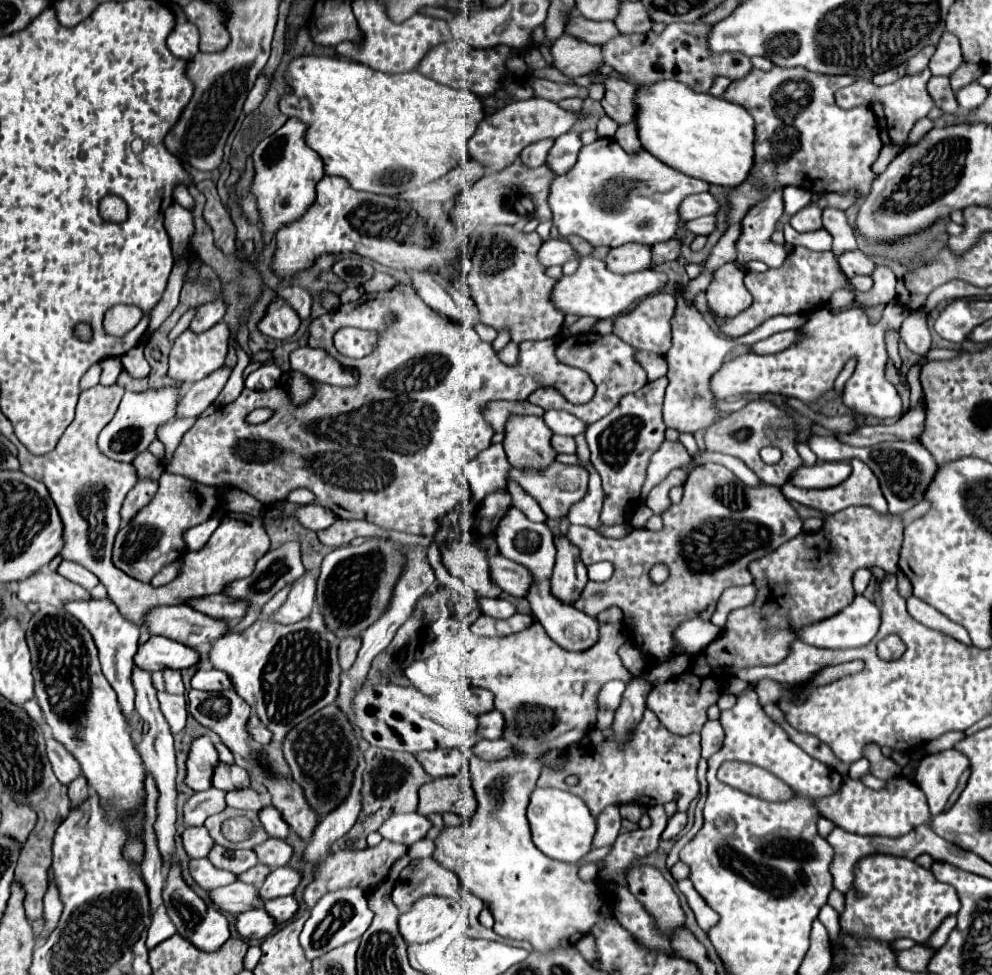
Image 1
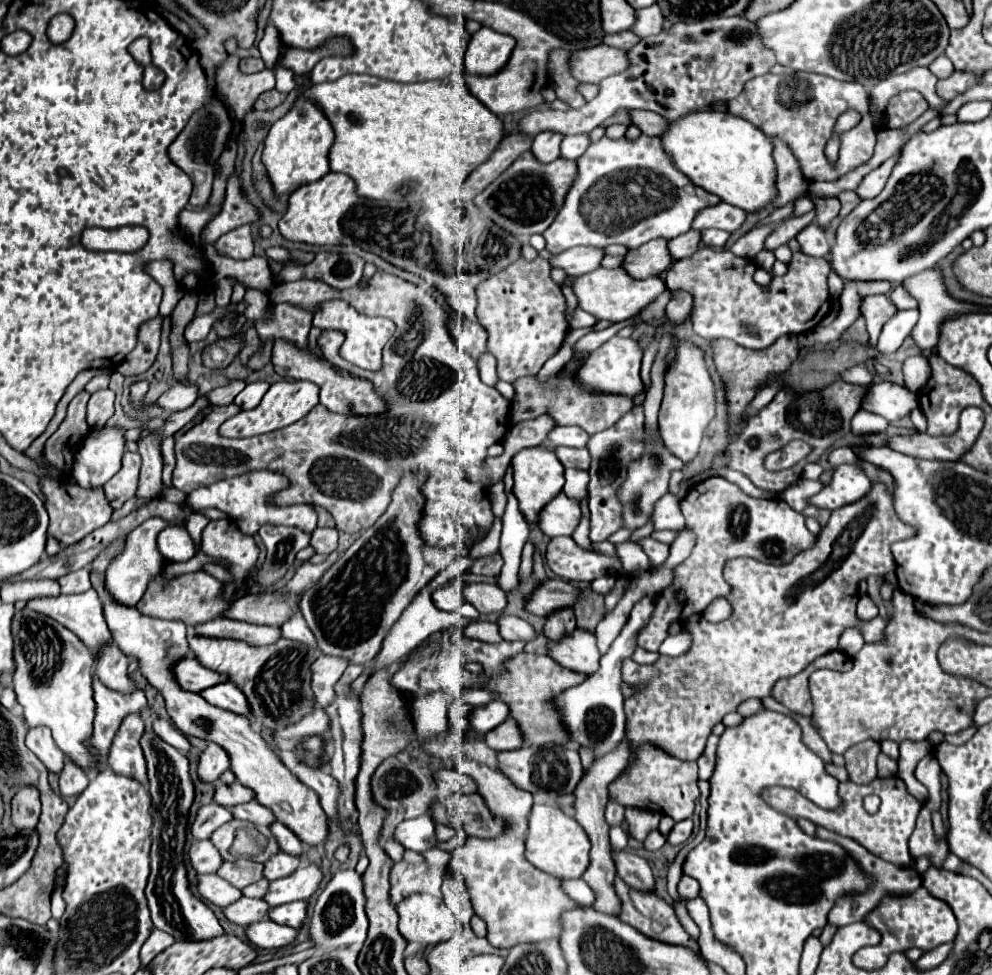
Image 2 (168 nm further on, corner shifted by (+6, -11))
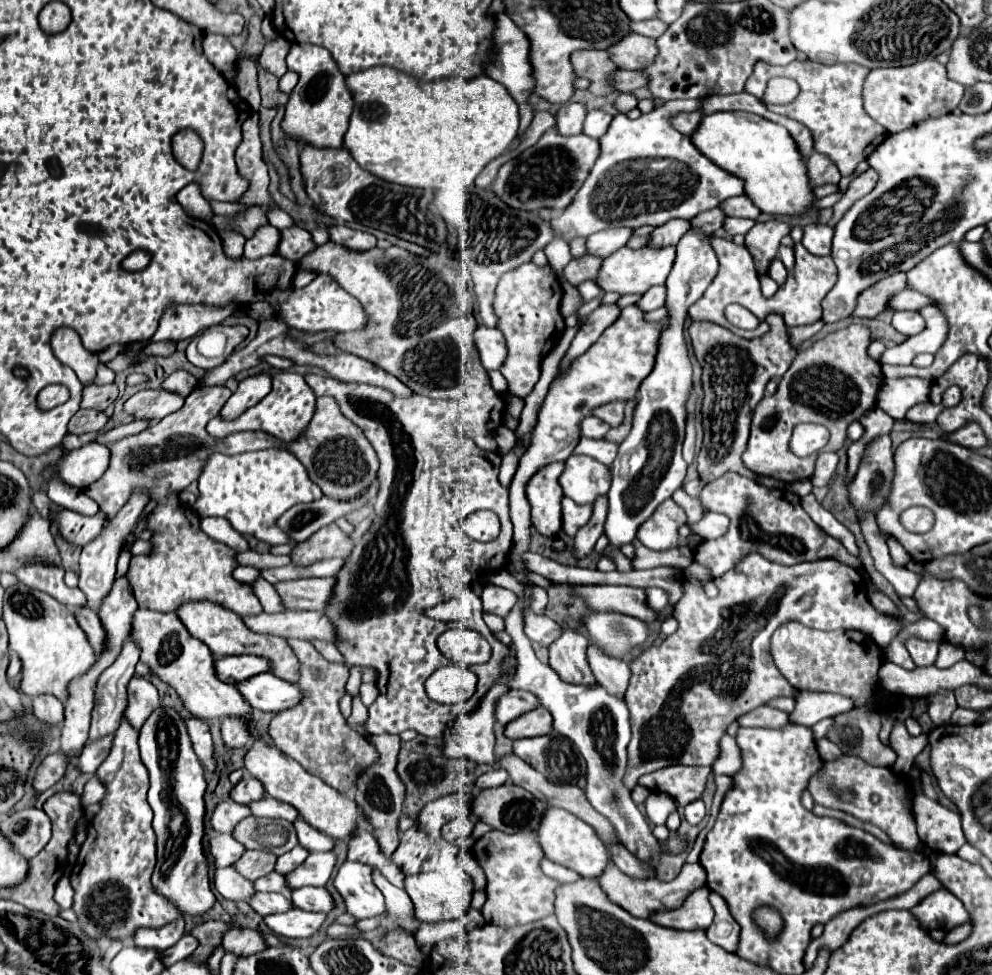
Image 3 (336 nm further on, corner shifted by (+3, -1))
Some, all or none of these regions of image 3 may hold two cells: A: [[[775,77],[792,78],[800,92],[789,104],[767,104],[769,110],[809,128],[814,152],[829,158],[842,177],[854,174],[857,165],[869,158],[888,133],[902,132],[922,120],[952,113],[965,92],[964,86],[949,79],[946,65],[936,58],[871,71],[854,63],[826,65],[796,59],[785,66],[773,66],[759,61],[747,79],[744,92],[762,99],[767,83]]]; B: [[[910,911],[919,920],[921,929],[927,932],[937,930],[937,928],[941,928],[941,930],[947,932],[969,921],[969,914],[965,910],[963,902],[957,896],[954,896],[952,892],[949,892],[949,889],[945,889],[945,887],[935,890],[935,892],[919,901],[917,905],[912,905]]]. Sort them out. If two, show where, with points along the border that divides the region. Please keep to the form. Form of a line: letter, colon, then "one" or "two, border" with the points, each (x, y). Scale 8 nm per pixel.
A: two, border (870, 71), (864, 78), (861, 89), (863, 107), (887, 133)
B: one

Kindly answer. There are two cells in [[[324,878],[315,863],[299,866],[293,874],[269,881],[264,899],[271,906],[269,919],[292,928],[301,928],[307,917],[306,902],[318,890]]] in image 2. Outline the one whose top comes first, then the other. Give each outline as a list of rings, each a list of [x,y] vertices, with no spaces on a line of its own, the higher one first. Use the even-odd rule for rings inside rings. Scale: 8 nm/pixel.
[[[315,863],[299,866],[293,874],[269,881],[268,892],[264,895],[264,899],[271,907],[299,900],[307,901],[318,890],[323,878],[322,870]]]
[[[303,900],[290,902],[282,906],[271,907],[269,919],[292,928],[301,928],[304,919],[307,917],[308,903]]]

